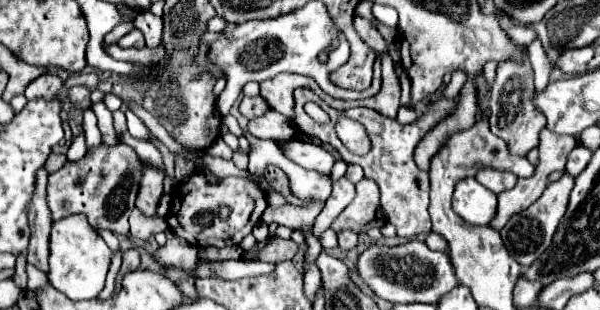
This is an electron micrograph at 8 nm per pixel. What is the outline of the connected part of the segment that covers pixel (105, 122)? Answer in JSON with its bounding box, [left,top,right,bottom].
[92,102,115,139]

